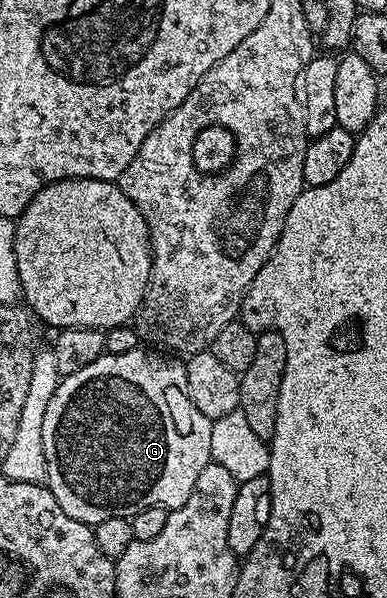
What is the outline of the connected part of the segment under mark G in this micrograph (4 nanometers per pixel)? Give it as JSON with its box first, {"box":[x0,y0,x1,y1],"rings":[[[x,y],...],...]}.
{"box":[43,347,213,526],"rings":[[[137,347],[129,353],[103,355],[91,366],[83,366],[83,370],[75,370],[70,376],[62,376],[51,402],[47,402],[47,414],[43,414],[43,458],[47,462],[44,483],[55,494],[63,514],[75,518],[79,522],[95,526],[107,518],[128,516],[132,518],[139,510],[147,510],[151,506],[174,509],[183,506],[187,498],[191,498],[191,490],[195,490],[195,482],[203,471],[203,466],[211,463],[211,426],[213,421],[199,414],[199,406],[191,402],[189,397],[189,373],[186,365],[169,356],[160,356],[160,351],[144,352],[144,347]]]}

